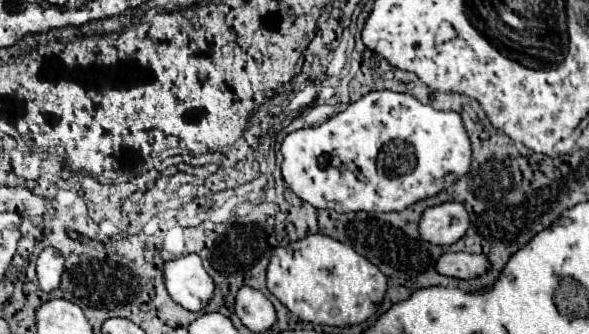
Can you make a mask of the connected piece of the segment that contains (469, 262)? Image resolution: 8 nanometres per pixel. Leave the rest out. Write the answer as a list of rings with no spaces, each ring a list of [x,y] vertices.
[[[444,253],[440,255],[434,267],[438,273],[448,277],[470,279],[486,271],[488,259],[484,259],[484,255],[470,255],[470,253]]]

